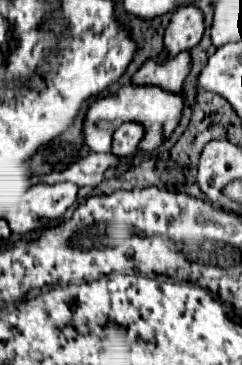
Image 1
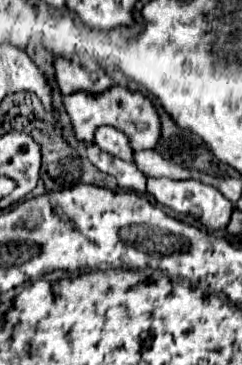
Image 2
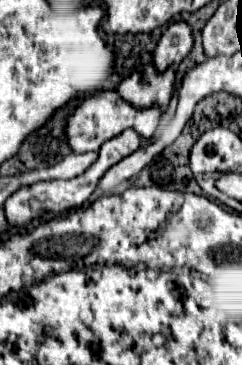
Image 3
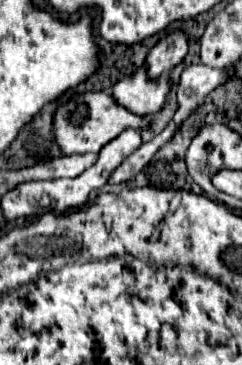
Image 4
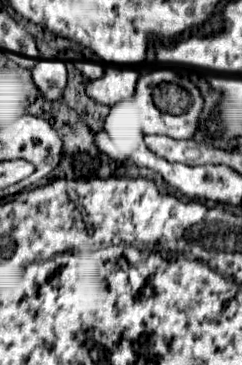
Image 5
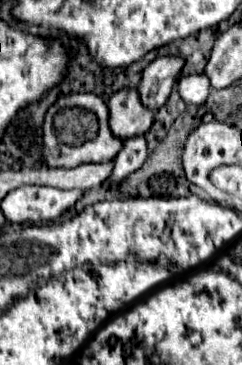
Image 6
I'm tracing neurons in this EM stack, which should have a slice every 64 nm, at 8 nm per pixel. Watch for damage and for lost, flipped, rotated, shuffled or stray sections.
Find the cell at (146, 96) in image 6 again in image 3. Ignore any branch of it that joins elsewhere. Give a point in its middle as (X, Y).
(176, 42)

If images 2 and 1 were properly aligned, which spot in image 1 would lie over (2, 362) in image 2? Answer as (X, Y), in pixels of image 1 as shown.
(233, 364)

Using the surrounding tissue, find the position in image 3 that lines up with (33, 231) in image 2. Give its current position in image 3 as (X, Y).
(202, 233)

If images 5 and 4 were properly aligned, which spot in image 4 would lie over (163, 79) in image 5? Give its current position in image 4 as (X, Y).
(82, 98)

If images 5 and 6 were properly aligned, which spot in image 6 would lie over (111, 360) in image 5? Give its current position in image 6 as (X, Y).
(122, 357)

